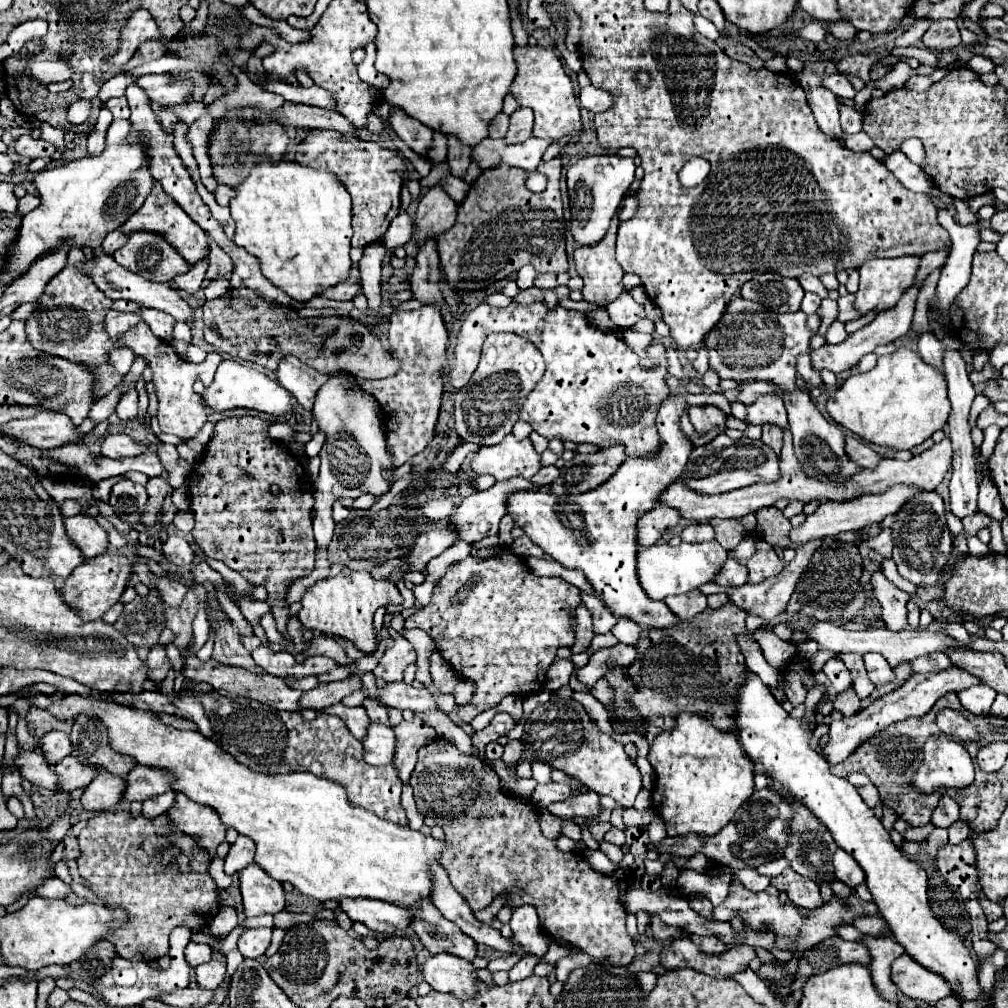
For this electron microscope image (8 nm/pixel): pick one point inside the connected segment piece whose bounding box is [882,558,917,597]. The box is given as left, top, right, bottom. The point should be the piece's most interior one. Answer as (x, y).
(889, 568)

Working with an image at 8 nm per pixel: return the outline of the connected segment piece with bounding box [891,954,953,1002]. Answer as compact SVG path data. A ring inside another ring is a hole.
M901 954L891 968L893 982L901 988L901 992L909 998L919 998L925 1002L937 1002L947 996L953 996L949 982L929 968L911 960L909 954Z

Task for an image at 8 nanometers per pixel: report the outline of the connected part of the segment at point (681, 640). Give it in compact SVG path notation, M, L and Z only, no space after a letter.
M727 602L721 608L699 612L687 624L671 630L649 630L645 640L637 640L635 648L639 654L629 666L629 676L637 684L631 704L639 708L647 722L661 730L671 730L677 712L699 712L717 728L733 730L733 696L747 670L733 626L737 626L737 634L747 634L745 612L733 602Z

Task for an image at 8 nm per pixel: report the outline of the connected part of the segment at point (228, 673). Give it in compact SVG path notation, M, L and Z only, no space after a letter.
M187 654L183 658L185 658L185 676L187 678L191 678L195 682L209 682L223 696L229 696L229 698L239 698L239 696L253 698L253 700L265 702L267 706L277 708L277 710L291 710L291 712L299 712L301 710L301 696L305 694L305 690L289 688L277 676L271 676L271 674L251 674L245 668L233 668L233 666L217 664L215 660L199 662L197 656L187 656Z

